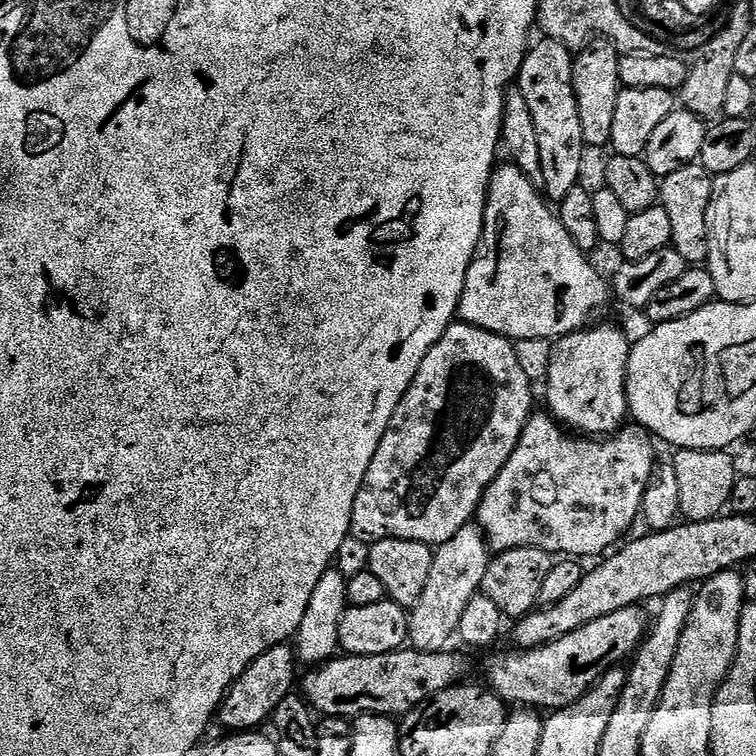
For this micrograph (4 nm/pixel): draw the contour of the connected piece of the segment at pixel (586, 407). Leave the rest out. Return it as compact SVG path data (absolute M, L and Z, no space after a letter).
M616 324L585 326L552 345L547 411L565 429L589 438L607 438L625 427L628 411L628 353L630 339Z

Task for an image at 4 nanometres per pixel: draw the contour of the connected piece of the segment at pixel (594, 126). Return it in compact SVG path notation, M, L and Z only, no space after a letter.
M600 38L582 49L572 61L578 118L582 118L582 138L589 149L607 149L612 143L610 129L614 126L614 109L622 87L618 78L620 57L615 44Z

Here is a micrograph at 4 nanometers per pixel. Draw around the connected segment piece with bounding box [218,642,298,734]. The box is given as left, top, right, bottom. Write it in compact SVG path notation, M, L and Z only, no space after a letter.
M288 642L274 646L266 650L266 654L254 658L254 662L246 666L244 673L232 683L232 688L224 695L218 713L218 724L228 728L224 730L232 734L251 732L264 726L260 724L267 725L271 721L274 710L278 710L278 702L282 702L282 698L293 695L295 688L292 687L295 684L297 687L296 664L298 665L298 657L295 647Z

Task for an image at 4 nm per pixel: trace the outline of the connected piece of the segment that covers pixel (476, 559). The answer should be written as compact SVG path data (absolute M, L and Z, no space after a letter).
M475 523L462 526L450 542L439 545L432 554L430 578L426 578L426 590L422 598L411 609L408 621L408 638L411 647L417 652L442 652L458 633L458 622L462 622L462 613L470 598L474 598L486 578L486 566L490 559L490 549L482 539Z

